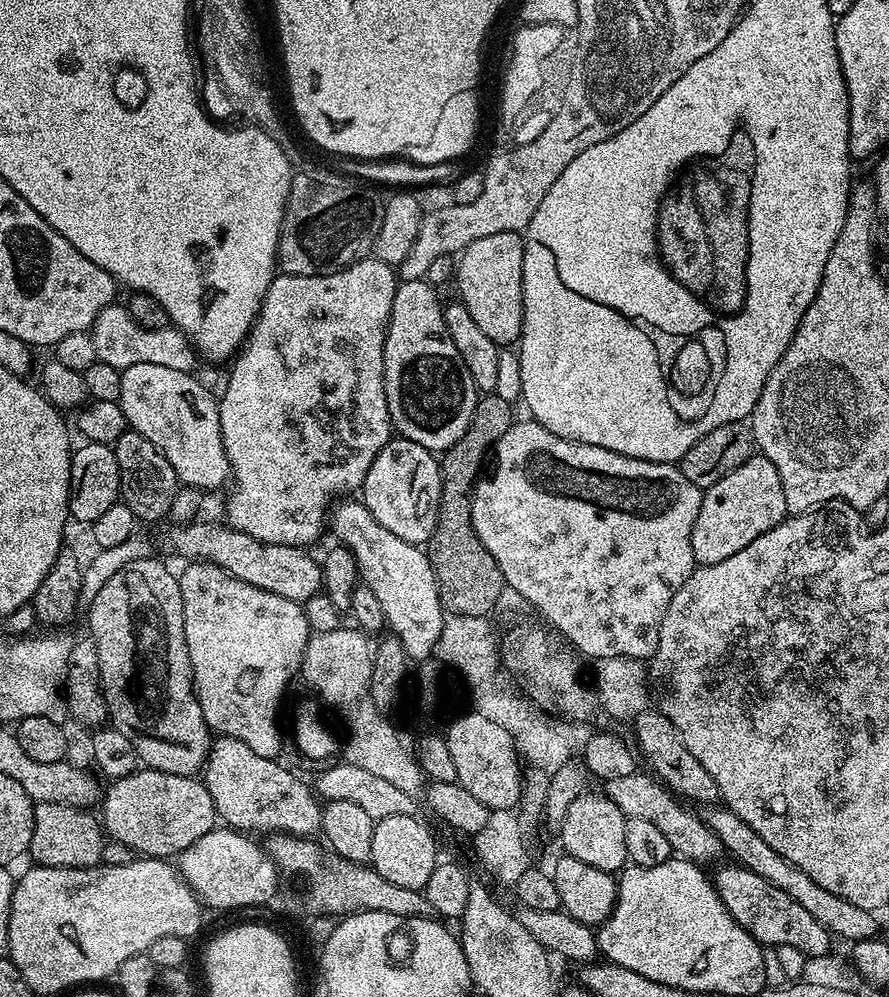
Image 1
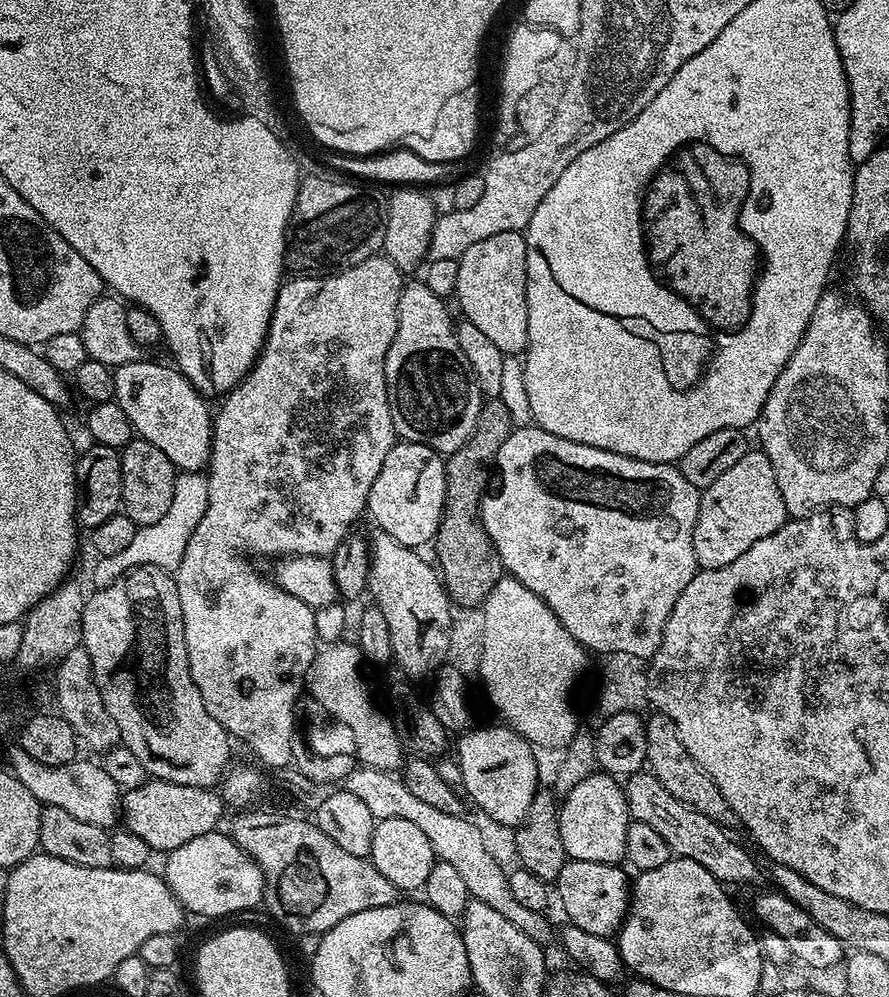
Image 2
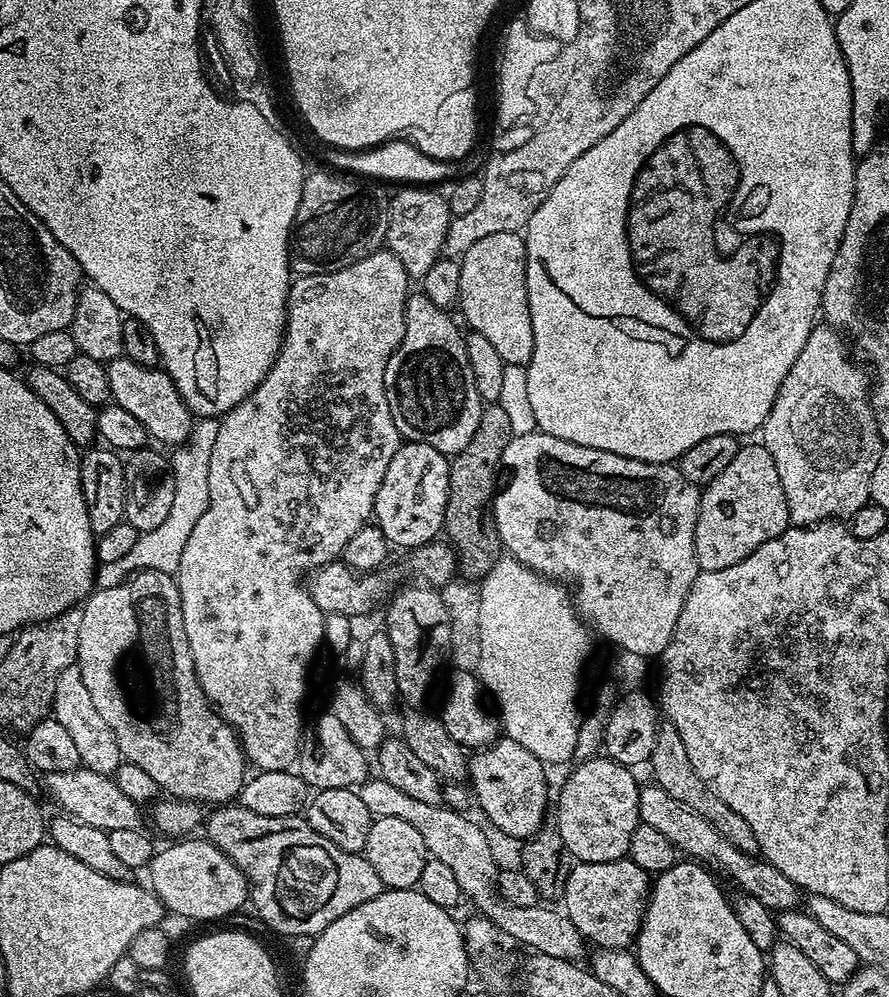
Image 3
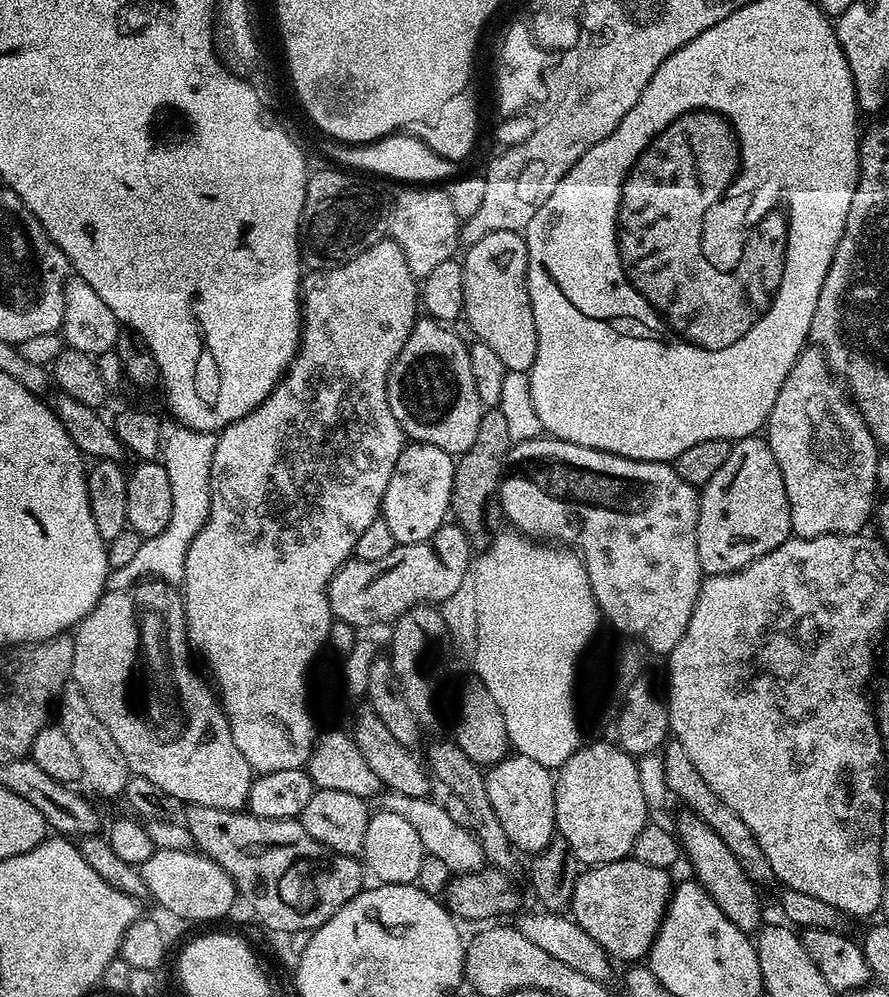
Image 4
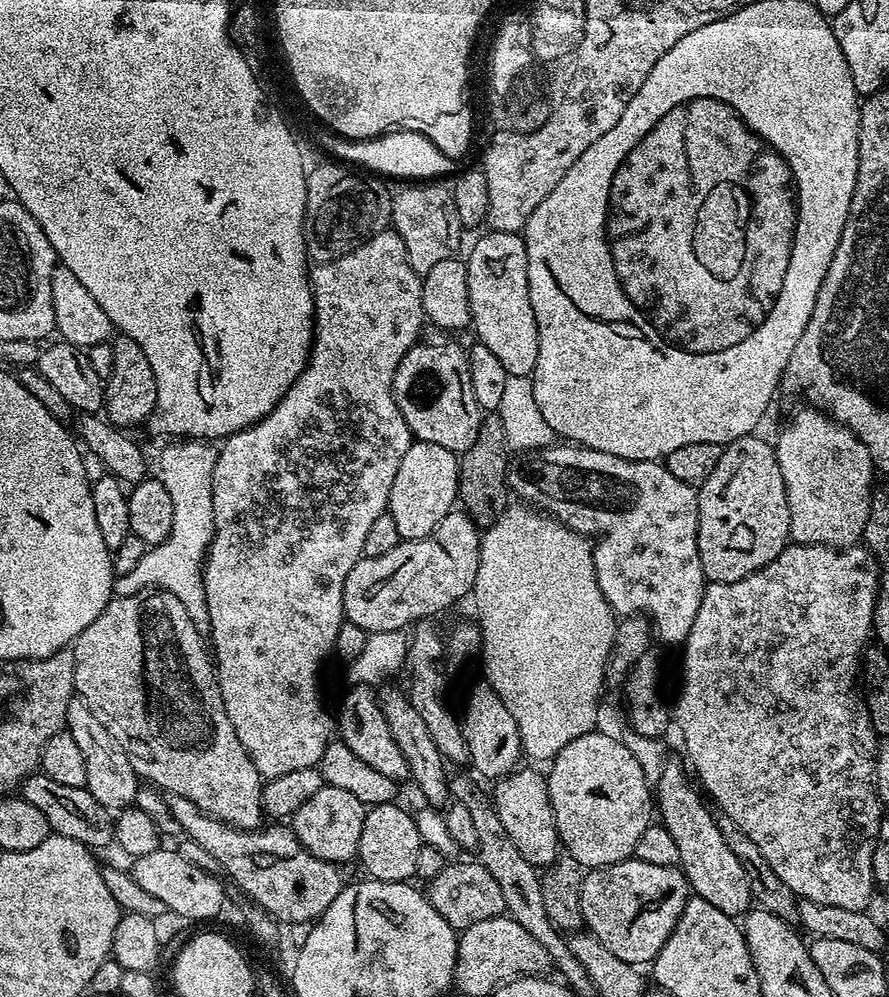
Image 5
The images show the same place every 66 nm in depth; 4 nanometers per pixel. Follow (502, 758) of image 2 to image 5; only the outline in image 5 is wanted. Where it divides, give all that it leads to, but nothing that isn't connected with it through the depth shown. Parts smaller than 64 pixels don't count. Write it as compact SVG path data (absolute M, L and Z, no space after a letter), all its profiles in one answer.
M517 767L516 771L495 781L494 803L498 817L506 826L511 841L518 846L519 853L537 870L544 870L561 855L562 845L556 829L554 810L550 806L547 779L541 773L539 776L534 769L524 767Z

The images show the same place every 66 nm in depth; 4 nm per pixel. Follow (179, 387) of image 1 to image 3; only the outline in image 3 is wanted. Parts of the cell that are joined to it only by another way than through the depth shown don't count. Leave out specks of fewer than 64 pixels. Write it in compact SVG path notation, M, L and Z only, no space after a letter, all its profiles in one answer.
M125 355L107 361L106 367L112 400L127 412L134 414L134 417L145 426L149 437L153 441L157 440L157 445L175 446L188 439L192 432L194 417L182 394L178 394L178 386L174 386L174 382L167 374L156 368L138 366L138 362L129 360Z

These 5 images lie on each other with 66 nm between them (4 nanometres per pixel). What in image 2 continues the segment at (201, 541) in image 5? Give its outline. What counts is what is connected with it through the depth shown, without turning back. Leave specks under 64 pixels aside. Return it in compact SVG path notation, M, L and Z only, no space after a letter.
M184 470L179 473L174 482L174 502L170 502L170 510L158 518L153 524L142 524L137 527L134 539L126 545L126 550L119 554L101 556L95 562L90 575L93 589L110 586L117 578L124 575L130 568L154 566L165 570L175 570L182 562L182 554L186 554L186 542L190 542L190 534L202 522L202 514L206 514L206 506L210 502L208 478L200 470Z

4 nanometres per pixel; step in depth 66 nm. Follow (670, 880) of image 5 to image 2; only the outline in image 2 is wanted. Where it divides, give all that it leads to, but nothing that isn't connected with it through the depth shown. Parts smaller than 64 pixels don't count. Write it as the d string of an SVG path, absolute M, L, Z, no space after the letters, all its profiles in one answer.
M567 859L554 881L560 904L566 919L572 926L582 928L589 934L600 937L613 937L628 915L631 883L623 867L617 864L582 862Z

